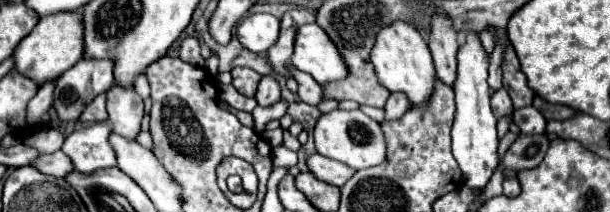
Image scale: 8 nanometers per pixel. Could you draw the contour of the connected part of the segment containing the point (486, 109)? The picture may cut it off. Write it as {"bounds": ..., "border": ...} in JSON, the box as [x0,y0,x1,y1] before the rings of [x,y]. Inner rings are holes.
{"bounds":[453,33,499,191],"border":[[[467,33],[465,45],[457,53],[457,81],[455,81],[455,101],[457,101],[457,113],[455,113],[455,123],[453,123],[453,157],[459,161],[459,169],[465,177],[465,185],[473,191],[481,191],[493,171],[499,165],[497,157],[497,121],[495,115],[491,113],[489,97],[491,89],[487,85],[487,55],[485,49],[481,47],[479,35],[477,33]]]}

